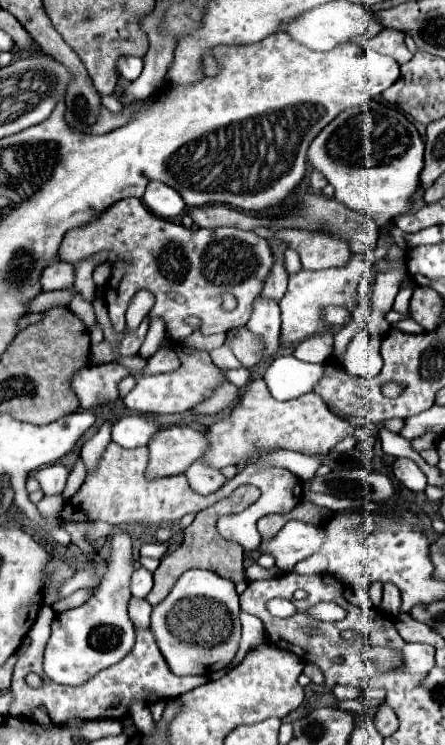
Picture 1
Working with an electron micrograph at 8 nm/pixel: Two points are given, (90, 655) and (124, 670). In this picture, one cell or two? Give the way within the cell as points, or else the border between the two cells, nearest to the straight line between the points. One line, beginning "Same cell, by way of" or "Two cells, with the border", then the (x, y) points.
Two cells, with the border (64, 685), (81, 685), (81, 683), (91, 679), (101, 669), (116, 665), (119, 661), (122, 661), (133, 650), (136, 643), (136, 632)

